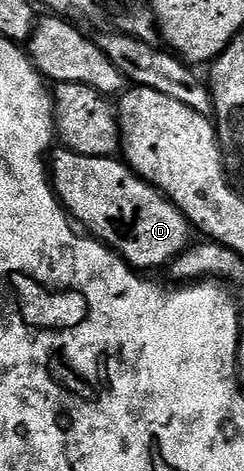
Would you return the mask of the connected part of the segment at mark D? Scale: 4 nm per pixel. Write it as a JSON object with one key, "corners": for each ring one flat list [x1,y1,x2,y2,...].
{"corners":[[63,148,57,149,55,154,50,162,50,181,60,205,68,211,73,223,79,224,96,241,104,243,109,250,115,250,133,270,148,272,144,270,156,270,164,265,167,267,189,249,194,230,188,217,149,182,144,182,134,171,129,170,119,157,82,156]]}

